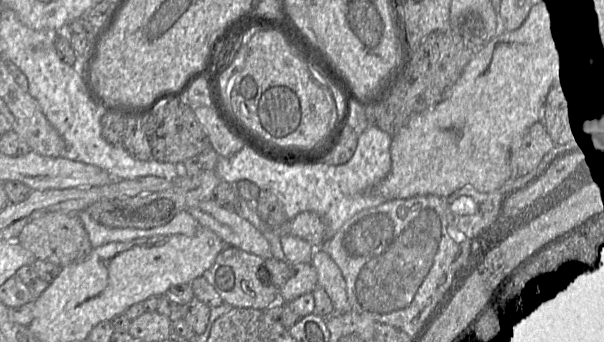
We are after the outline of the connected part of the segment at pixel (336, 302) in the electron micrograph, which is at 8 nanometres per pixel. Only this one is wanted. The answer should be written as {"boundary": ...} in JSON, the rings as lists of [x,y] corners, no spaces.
{"boundary":[[[315,248],[311,263],[318,274],[318,286],[325,289],[332,301],[333,314],[352,310],[342,271],[326,250]]]}

